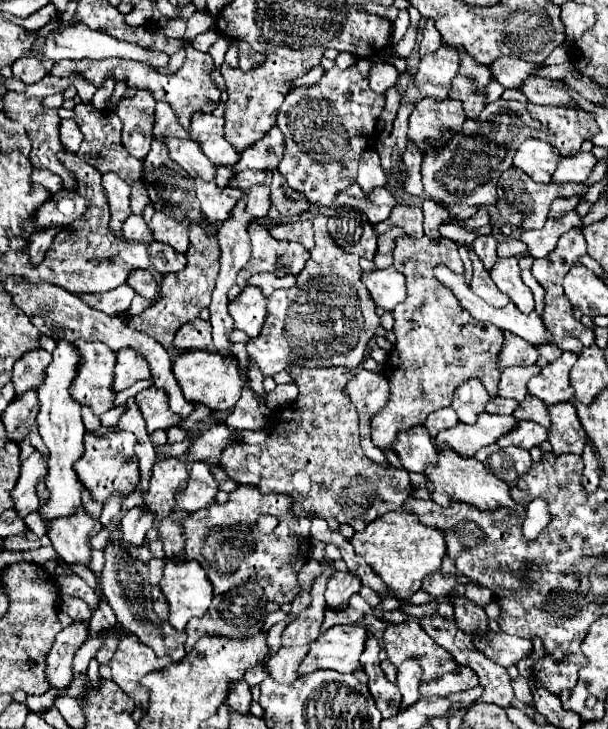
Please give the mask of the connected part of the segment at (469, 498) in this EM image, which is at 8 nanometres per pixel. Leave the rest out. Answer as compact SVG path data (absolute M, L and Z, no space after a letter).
M447 445L443 447L437 447L437 463L435 465L429 465L425 469L425 477L427 481L433 483L433 491L429 491L429 497L435 501L435 499L457 499L457 501L463 501L463 503L469 503L469 505L475 505L479 509L495 509L495 507L501 507L501 505L509 505L511 509L515 509L515 513L525 519L525 509L519 507L511 495L509 495L509 485L497 477L493 477L483 465L481 461L477 461L475 457L461 457L459 453L455 453L453 449L449 449Z

